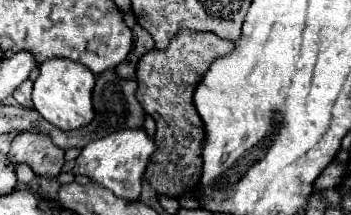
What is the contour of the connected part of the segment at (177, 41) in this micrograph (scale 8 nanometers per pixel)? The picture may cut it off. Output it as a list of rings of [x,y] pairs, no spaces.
[[[180,29],[166,49],[152,49],[138,61],[136,99],[140,101],[144,111],[156,121],[156,153],[154,157],[150,157],[150,165],[144,173],[156,193],[180,197],[182,193],[192,191],[196,187],[202,175],[200,149],[204,127],[192,103],[194,87],[198,85],[200,77],[208,71],[210,63],[216,57],[228,55],[232,49],[234,43],[218,37],[216,33]]]

